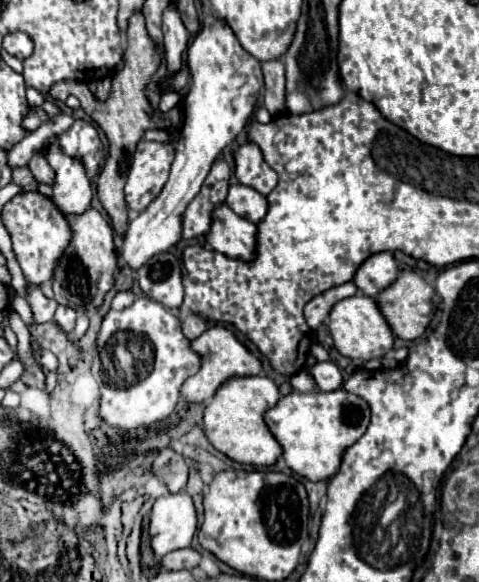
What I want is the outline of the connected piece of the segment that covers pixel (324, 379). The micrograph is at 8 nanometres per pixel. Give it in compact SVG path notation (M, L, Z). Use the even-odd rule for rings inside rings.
M317 361L315 365L307 367L305 371L313 377L313 381L315 381L317 389L321 389L321 391L339 389L339 387L341 387L341 383L343 383L341 371L339 371L339 367L337 367L333 361L323 361L323 363L321 363L321 361Z

